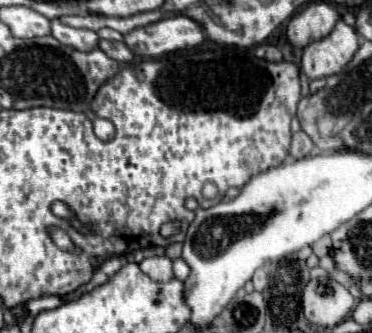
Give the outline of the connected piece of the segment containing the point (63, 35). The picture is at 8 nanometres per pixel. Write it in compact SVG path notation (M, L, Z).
M57 19L51 21L51 35L57 41L61 41L63 45L69 45L77 51L93 51L93 49L97 49L97 43L99 43L99 35L95 31L75 29L75 27L63 25Z

